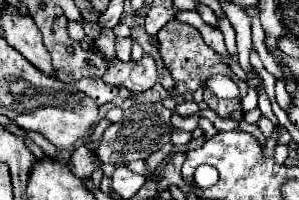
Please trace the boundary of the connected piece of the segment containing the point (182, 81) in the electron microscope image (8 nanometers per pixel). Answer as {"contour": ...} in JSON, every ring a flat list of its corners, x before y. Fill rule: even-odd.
{"contour":[[173,19,157,33,157,37,159,37,161,59,163,59,165,67,171,71,171,77,177,81,175,93,179,93,179,95,183,95,185,91,195,93,201,87,201,83,205,81,205,77,209,77,209,75,231,73,229,67,221,61,221,55,217,51,213,51,209,45,205,45,201,33,193,25],[215,57,219,57,219,59,215,61]]}

